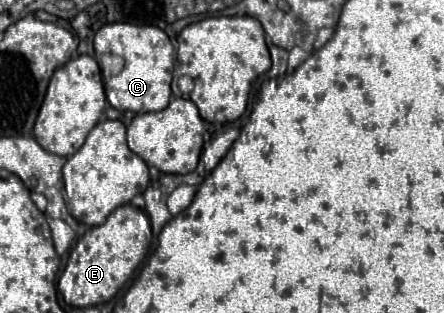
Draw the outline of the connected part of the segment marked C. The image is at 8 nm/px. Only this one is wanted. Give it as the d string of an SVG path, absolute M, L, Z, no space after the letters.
M109 23L95 35L95 59L103 55L119 55L125 61L121 73L105 77L107 101L119 111L147 113L161 111L171 101L171 71L175 65L175 49L165 31L153 25L131 25L131 23Z

